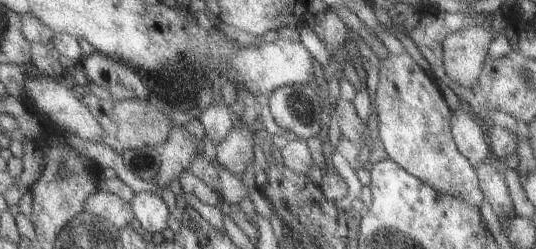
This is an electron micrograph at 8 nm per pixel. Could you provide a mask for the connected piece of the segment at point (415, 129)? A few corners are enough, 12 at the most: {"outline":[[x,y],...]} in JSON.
{"outline":[[408,54],[378,60],[373,108],[387,159],[483,204],[436,81]]}

